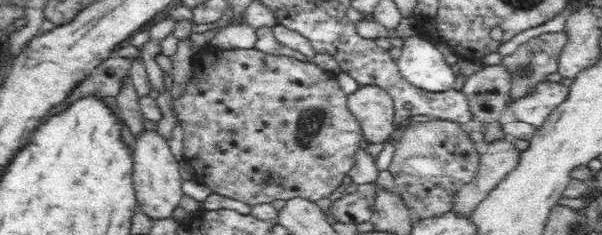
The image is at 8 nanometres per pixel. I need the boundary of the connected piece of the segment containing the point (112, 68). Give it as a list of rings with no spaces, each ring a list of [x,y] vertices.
[[[111,56],[104,60],[98,68],[92,72],[72,91],[66,100],[52,107],[42,118],[41,123],[48,122],[48,118],[62,114],[68,110],[74,102],[82,98],[102,98],[117,96],[122,79],[129,74],[130,58]]]

